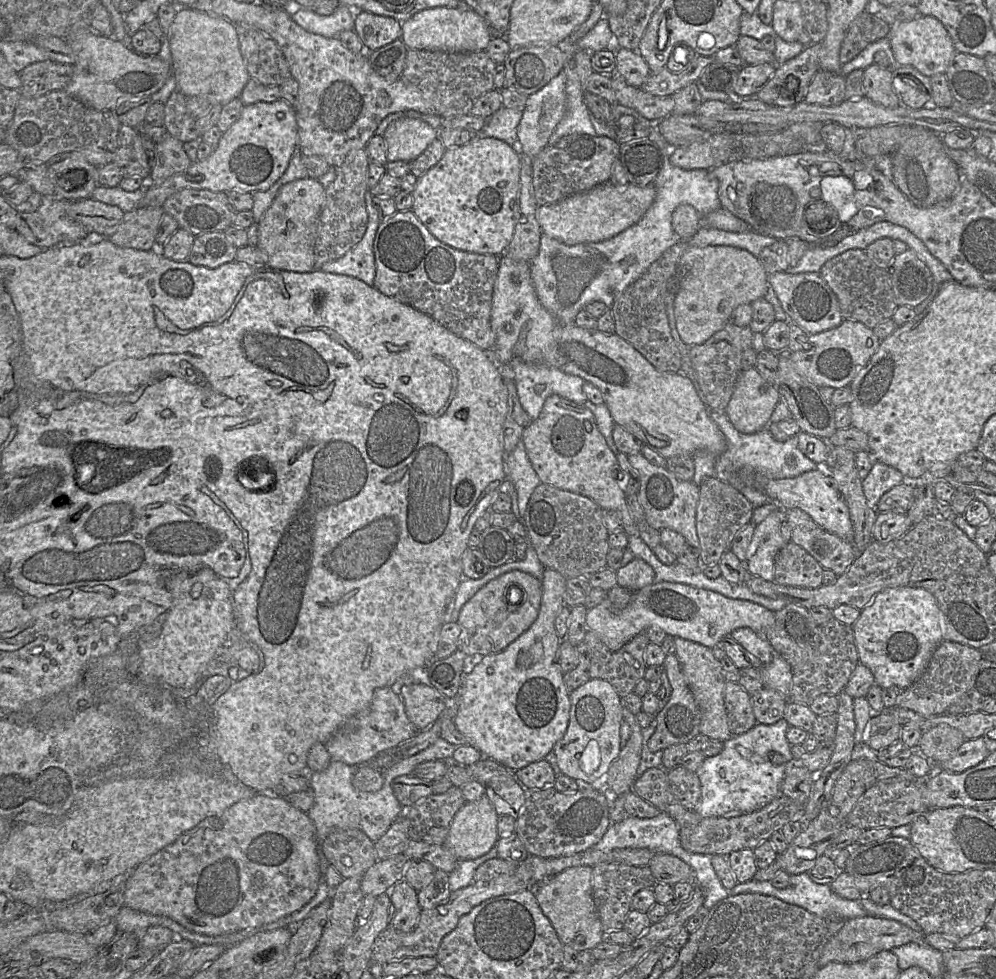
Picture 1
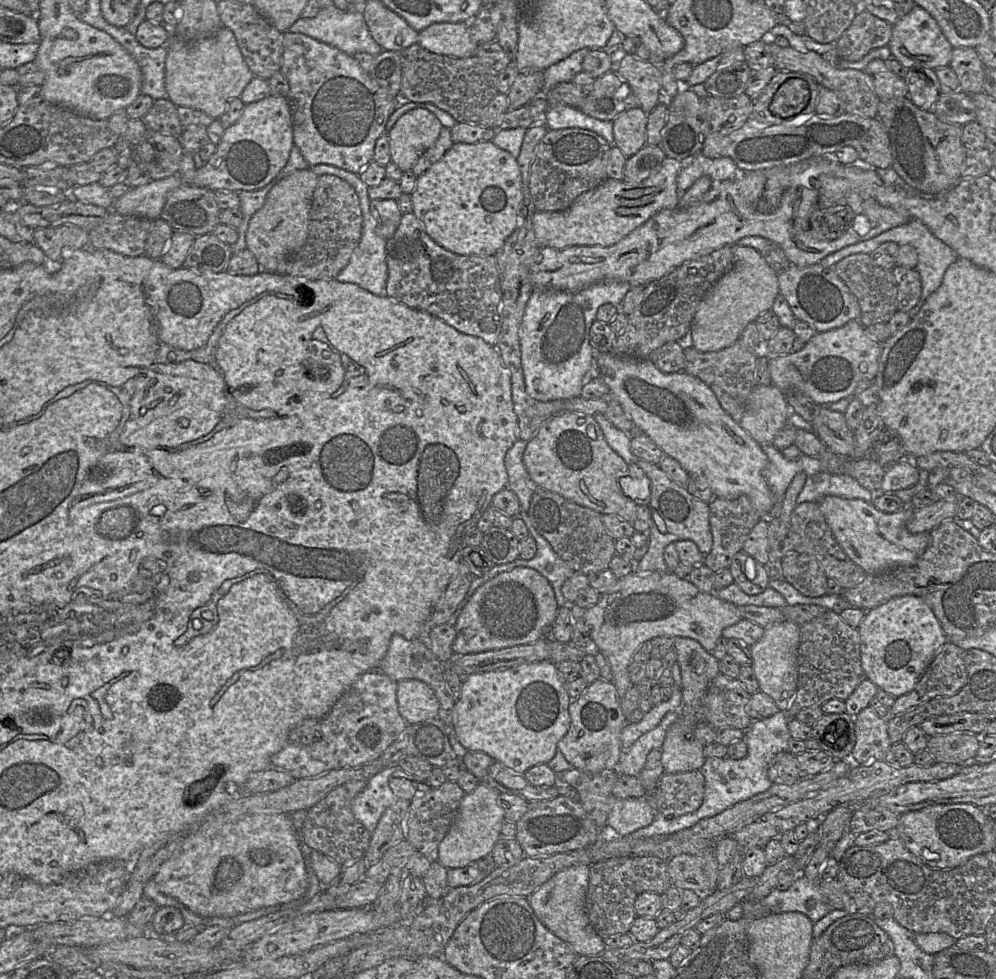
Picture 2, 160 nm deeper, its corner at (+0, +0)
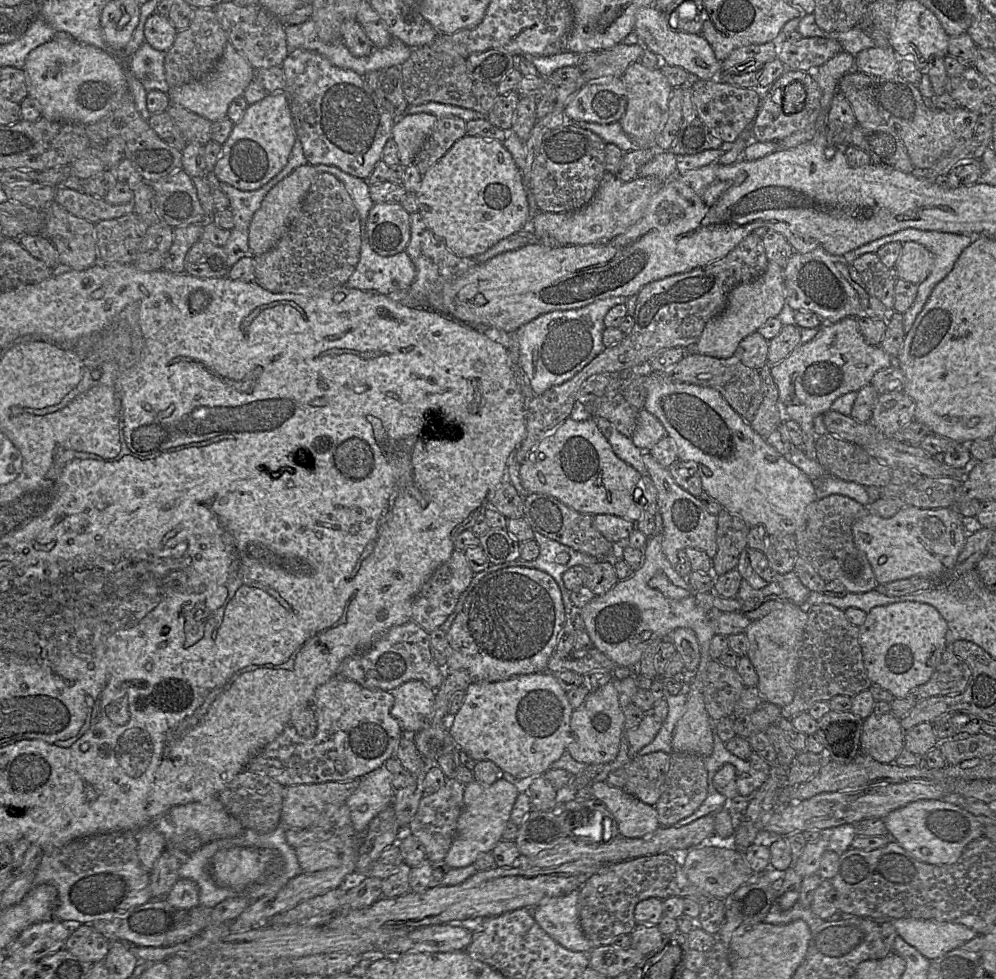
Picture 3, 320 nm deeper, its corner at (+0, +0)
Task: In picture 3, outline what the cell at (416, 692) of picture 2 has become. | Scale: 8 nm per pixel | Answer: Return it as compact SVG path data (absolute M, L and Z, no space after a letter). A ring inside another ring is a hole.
M410 680L394 691L391 715L398 720L404 733L413 735L429 725L436 693L421 680Z

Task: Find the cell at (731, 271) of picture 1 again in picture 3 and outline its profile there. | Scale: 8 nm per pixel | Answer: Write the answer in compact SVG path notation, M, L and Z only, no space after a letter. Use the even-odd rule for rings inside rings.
M768 262L765 272L753 281L734 287L727 297L723 311L705 325L695 344L695 350L706 356L729 358L739 343L749 334L756 332L768 319L777 317L786 302L786 287L783 269Z

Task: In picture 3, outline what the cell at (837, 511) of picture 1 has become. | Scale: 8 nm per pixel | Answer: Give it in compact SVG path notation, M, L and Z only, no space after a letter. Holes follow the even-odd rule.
M911 506L900 508L891 518L868 513L853 523L852 533L856 547L867 557L880 585L912 576L943 577L944 573L951 571L968 537L962 521L963 516L957 507L921 509Z

